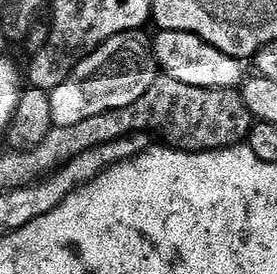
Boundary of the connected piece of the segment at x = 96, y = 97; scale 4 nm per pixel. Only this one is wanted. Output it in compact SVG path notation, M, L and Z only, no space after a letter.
M127 31L110 37L99 49L90 52L72 70L70 77L62 81L62 85L50 92L50 108L55 126L78 125L78 121L86 121L86 117L134 105L134 101L138 101L138 97L142 97L146 89L156 83L156 56L149 40L147 43L142 36L140 31Z

